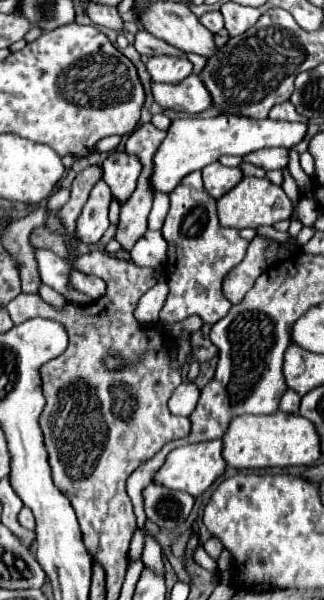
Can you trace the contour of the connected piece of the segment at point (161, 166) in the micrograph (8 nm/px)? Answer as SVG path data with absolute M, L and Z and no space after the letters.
M218 115L214 119L174 119L164 143L154 155L154 171L152 171L152 187L154 191L170 193L186 175L192 171L200 171L202 167L218 161L220 155L248 155L260 149L270 147L296 147L304 135L308 125L294 121L274 121L254 119L244 115Z

